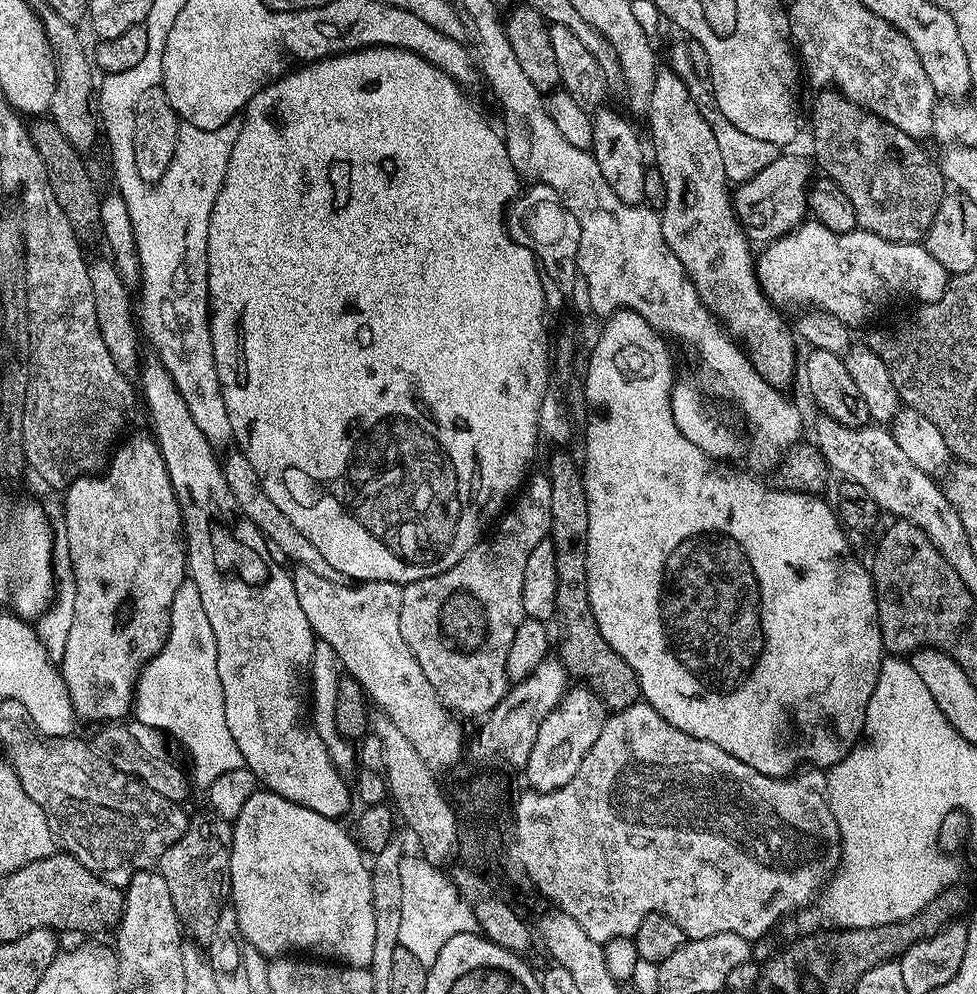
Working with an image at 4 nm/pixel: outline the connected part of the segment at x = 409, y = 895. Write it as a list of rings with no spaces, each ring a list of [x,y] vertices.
[[[412,858],[405,859],[401,864],[402,870],[402,886],[404,887],[404,893],[402,894],[402,922],[400,923],[400,947],[410,950],[410,954],[414,954],[414,958],[418,958],[418,962],[422,962],[422,966],[432,965],[434,958],[438,958],[438,950],[442,950],[442,946],[446,946],[446,942],[450,942],[450,938],[454,938],[454,934],[462,934],[463,932],[476,932],[476,919],[474,914],[470,910],[470,906],[460,897],[460,891],[456,889],[456,885],[453,884],[451,875],[446,871],[443,872],[443,867],[437,866],[433,861],[427,858],[419,858],[420,860],[412,860]]]

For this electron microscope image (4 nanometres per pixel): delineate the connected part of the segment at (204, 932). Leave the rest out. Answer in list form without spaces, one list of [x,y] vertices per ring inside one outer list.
[[[211,810],[203,811],[189,819],[188,831],[184,833],[184,837],[162,854],[158,871],[162,878],[166,878],[174,910],[180,915],[181,925],[186,929],[187,935],[195,943],[206,946],[214,934],[218,914],[222,914],[230,896],[232,824]]]

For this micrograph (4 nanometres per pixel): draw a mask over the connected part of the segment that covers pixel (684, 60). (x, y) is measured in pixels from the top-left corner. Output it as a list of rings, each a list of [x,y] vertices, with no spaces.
[[[687,43],[673,46],[670,67],[678,74],[678,78],[682,78],[682,82],[686,82],[686,90],[690,90],[690,98],[694,98],[694,106],[698,106],[702,118],[710,122],[710,130],[714,130],[714,139],[718,141],[718,150],[722,153],[722,166],[726,170],[729,181],[739,182],[754,178],[758,170],[766,170],[766,166],[770,166],[770,162],[776,160],[777,145],[761,142],[758,138],[753,138],[751,134],[742,134],[742,130],[738,130],[738,126],[731,124],[722,114],[722,110],[718,110],[716,93],[712,91],[711,83],[696,70]]]

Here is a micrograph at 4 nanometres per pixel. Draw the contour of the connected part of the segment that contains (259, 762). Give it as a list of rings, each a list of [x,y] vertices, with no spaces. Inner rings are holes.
[[[159,358],[151,359],[145,359],[138,369],[138,392],[142,397],[142,404],[144,400],[145,406],[148,407],[148,416],[152,419],[150,432],[166,462],[166,470],[170,474],[170,486],[174,490],[176,501],[180,507],[182,536],[186,541],[186,572],[194,582],[194,586],[198,586],[198,594],[201,596],[202,606],[206,610],[206,619],[210,621],[210,626],[214,630],[214,642],[218,646],[218,682],[222,682],[222,698],[226,706],[226,726],[230,726],[230,734],[234,738],[234,742],[238,742],[238,750],[242,750],[244,767],[249,768],[255,774],[257,781],[267,791],[278,794],[298,806],[306,806],[306,810],[314,810],[318,814],[322,814],[322,818],[340,820],[347,814],[348,807],[354,804],[354,796],[350,791],[349,781],[347,784],[340,777],[343,776],[341,769],[333,764],[322,738],[316,733],[316,728],[312,724],[310,677],[312,675],[312,655],[318,637],[310,626],[310,618],[306,618],[301,604],[298,603],[298,594],[294,594],[291,571],[287,567],[283,568],[285,565],[274,555],[273,549],[258,530],[258,526],[254,526],[254,522],[250,522],[250,518],[246,518],[246,514],[242,514],[238,502],[234,502],[234,494],[230,494],[230,486],[226,486],[221,457],[219,455],[216,457],[217,449],[206,438],[206,434],[202,434],[202,430],[198,430],[194,418],[190,418],[190,409],[187,408],[186,401],[182,399],[182,394],[178,394],[178,386],[174,386],[174,378],[170,378],[166,366],[162,366]]]

